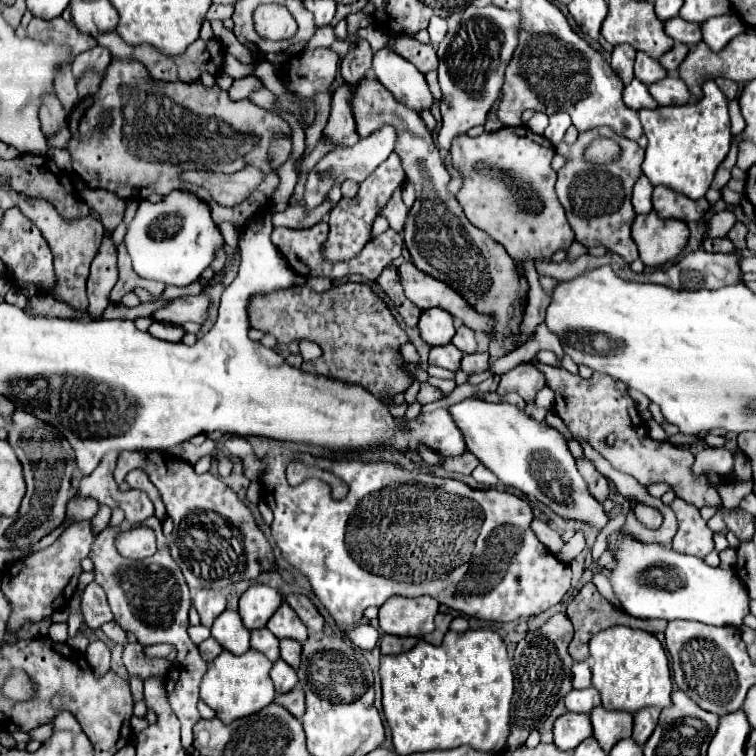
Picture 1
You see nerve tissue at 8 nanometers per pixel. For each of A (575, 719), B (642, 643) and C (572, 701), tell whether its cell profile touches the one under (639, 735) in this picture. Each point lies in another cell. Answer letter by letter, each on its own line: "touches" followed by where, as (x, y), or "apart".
A: apart
B: touches (647, 706)
C: apart

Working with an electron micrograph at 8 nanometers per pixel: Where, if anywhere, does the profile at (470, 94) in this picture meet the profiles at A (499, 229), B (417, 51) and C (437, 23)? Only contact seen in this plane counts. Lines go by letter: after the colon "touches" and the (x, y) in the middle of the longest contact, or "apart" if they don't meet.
A: touches (456, 136)
B: touches (437, 58)
C: touches (442, 38)

